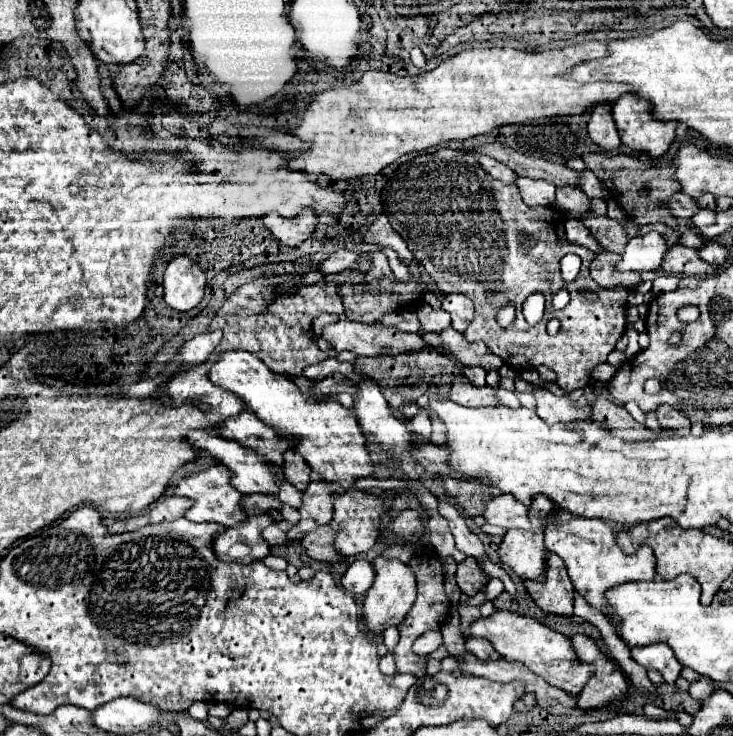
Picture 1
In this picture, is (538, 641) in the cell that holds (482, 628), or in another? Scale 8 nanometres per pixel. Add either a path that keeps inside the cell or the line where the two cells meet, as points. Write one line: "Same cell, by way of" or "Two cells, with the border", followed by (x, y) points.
Same cell, by way of (488, 633)

